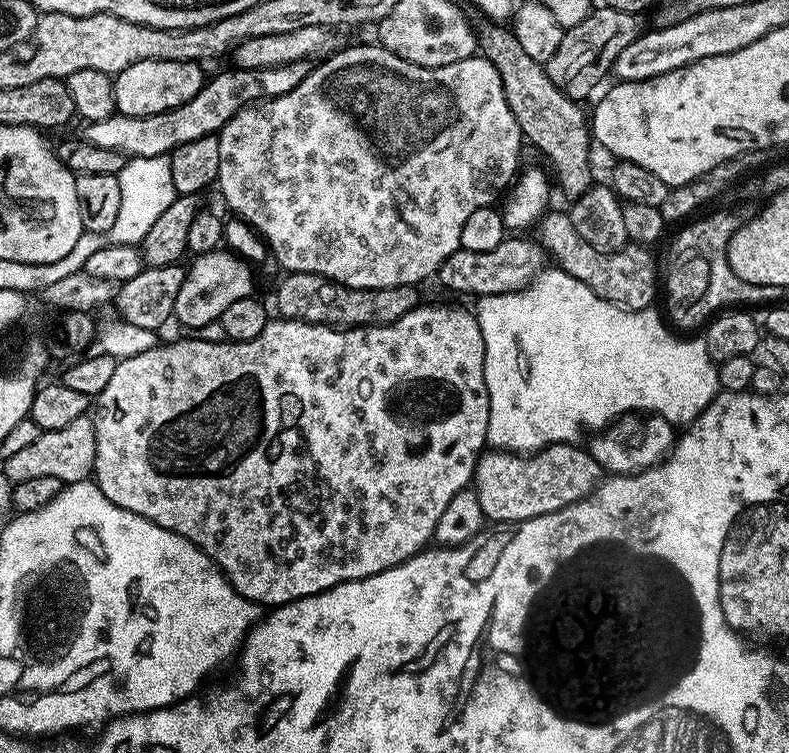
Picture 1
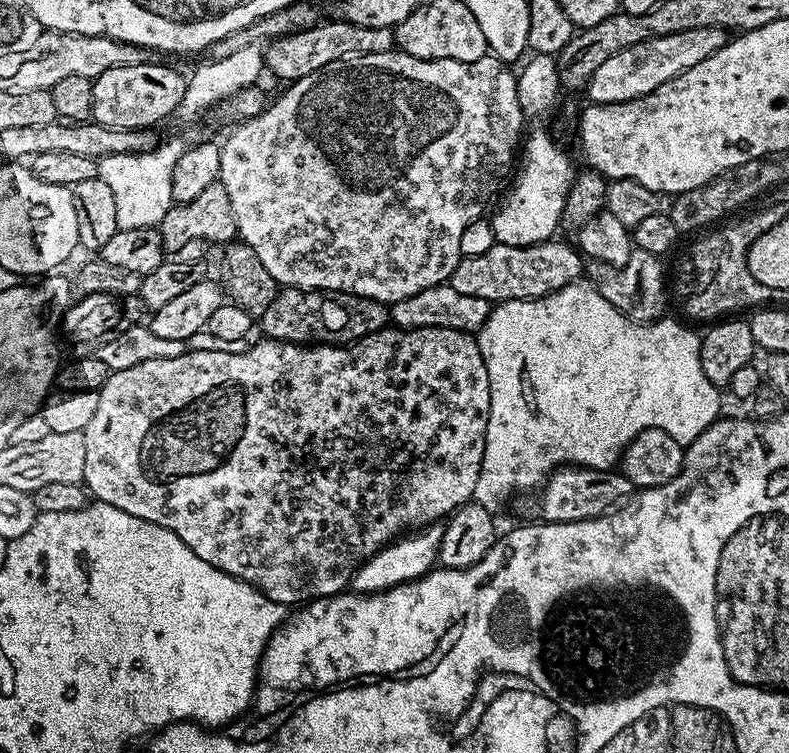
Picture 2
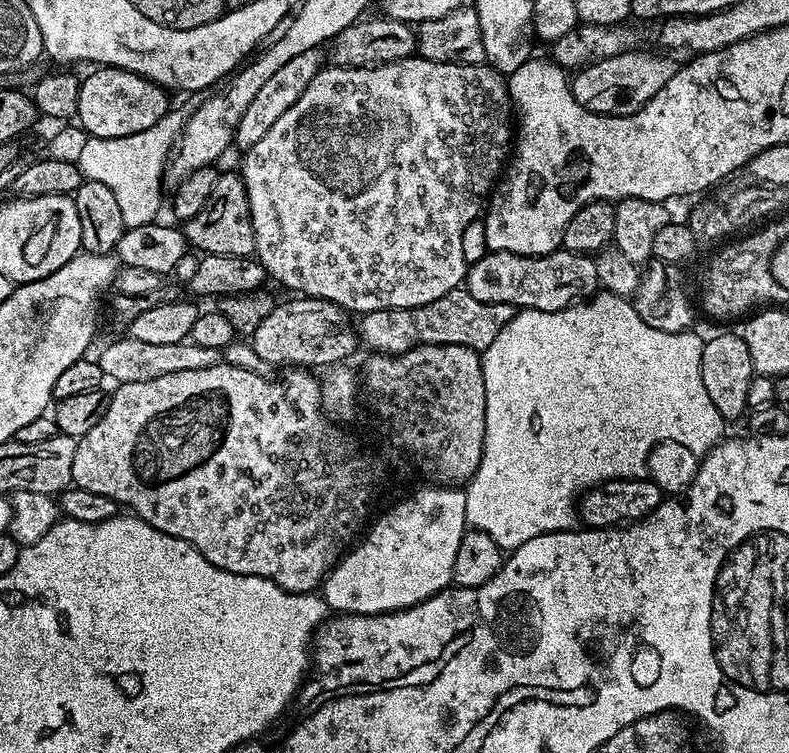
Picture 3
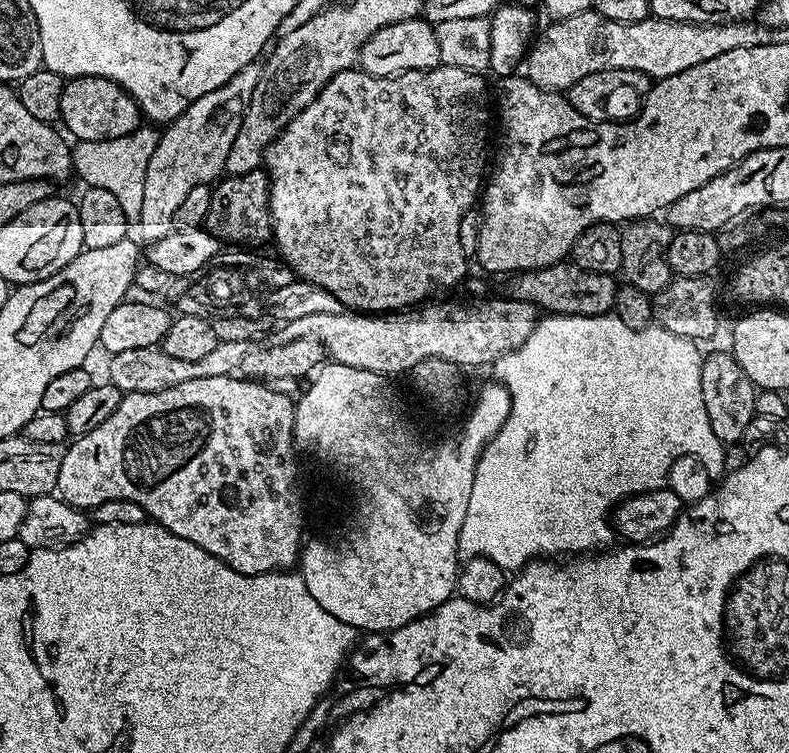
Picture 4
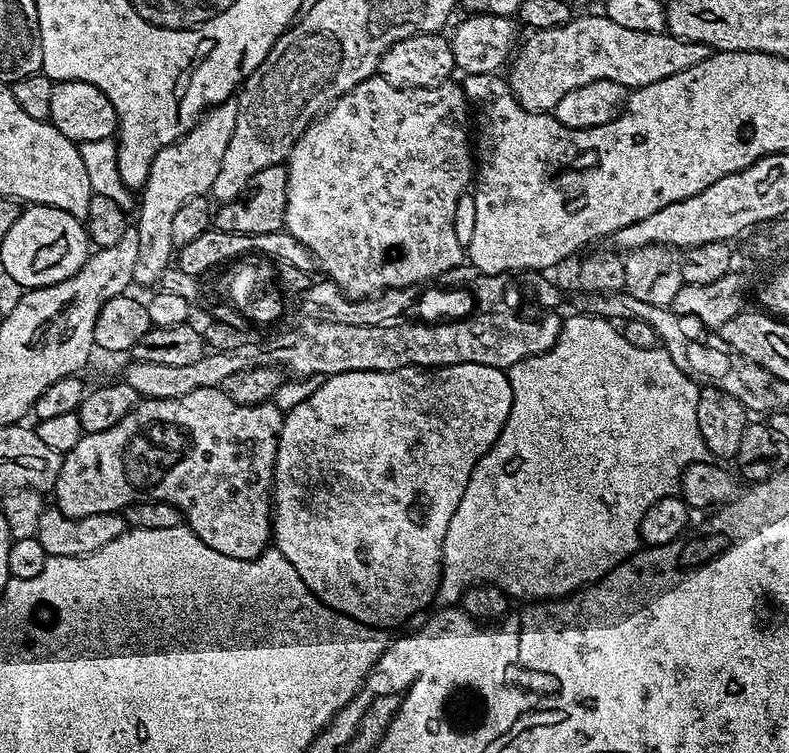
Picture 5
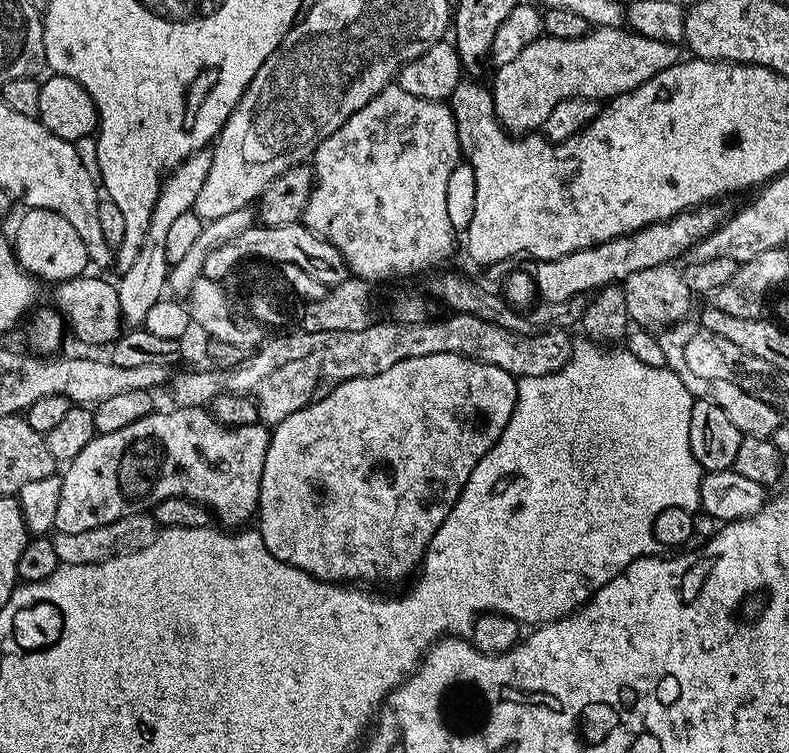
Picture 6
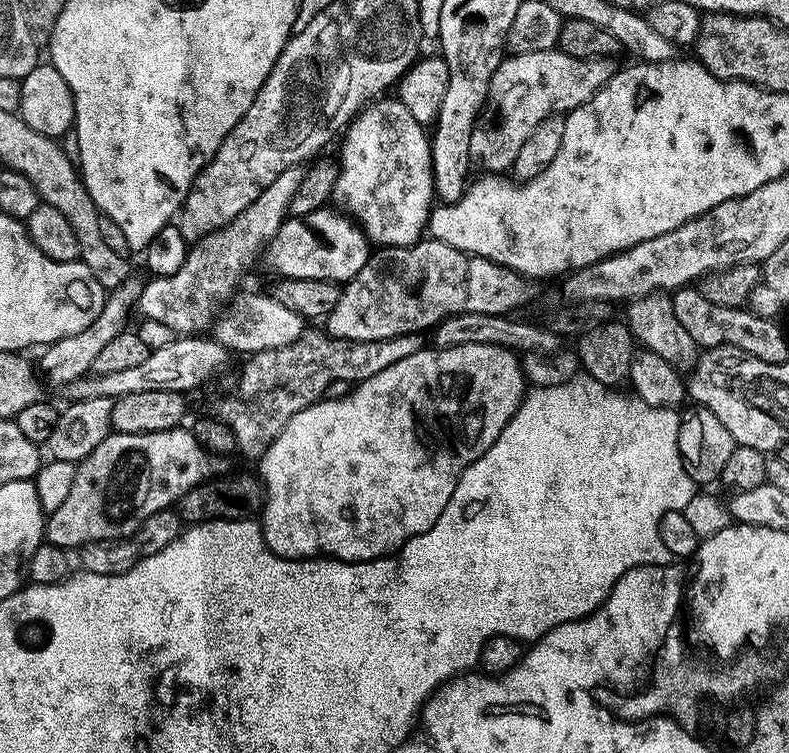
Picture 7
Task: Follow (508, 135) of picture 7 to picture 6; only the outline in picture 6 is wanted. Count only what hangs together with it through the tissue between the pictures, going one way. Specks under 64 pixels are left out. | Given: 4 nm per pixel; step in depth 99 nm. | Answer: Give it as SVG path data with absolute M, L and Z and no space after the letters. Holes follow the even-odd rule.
M593 27L582 38L567 40L566 38L554 38L553 36L541 35L540 39L530 42L518 58L506 62L506 66L496 68L490 91L496 119L509 133L528 134L539 129L550 118L550 110L558 106L571 96L581 96L600 102L605 98L621 96L623 92L634 90L642 82L654 78L654 74L662 74L670 66L674 66L682 56L681 49L675 44L658 42L654 38L639 36L637 32L627 30L625 27L597 28Z

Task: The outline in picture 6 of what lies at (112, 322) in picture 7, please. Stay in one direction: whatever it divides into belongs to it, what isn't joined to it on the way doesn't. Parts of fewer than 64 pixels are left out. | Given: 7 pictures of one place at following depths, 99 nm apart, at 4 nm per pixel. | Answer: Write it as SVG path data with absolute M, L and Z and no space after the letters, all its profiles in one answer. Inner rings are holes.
M208 150L195 152L165 175L158 198L154 202L154 212L150 214L150 226L144 232L142 246L135 249L134 266L126 270L118 280L118 302L120 303L120 319L129 329L136 330L141 327L146 318L157 307L160 295L166 292L170 265L166 258L166 234L170 226L182 214L192 211L194 198L202 190L206 182L206 174L210 172L212 153Z

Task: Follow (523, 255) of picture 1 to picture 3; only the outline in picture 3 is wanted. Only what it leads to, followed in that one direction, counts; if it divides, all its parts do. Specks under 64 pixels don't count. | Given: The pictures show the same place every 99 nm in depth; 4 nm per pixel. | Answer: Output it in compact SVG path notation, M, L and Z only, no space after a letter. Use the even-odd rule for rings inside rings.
M557 250L545 256L523 256L509 252L488 252L468 266L463 287L478 302L510 304L513 309L557 312L596 295L596 261L592 256Z

